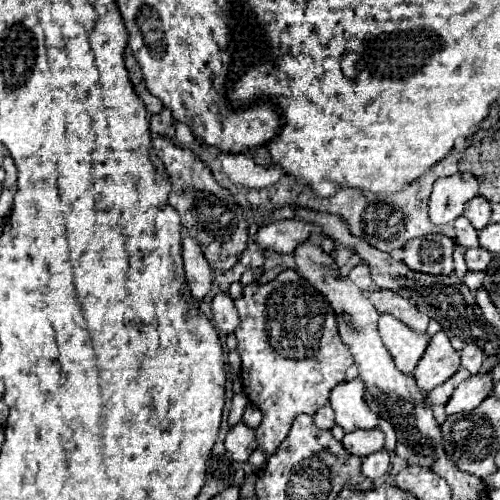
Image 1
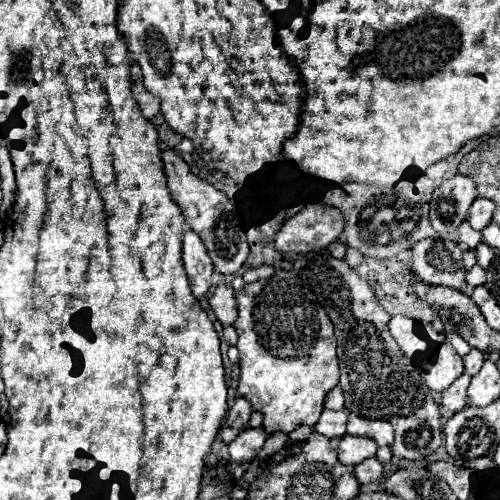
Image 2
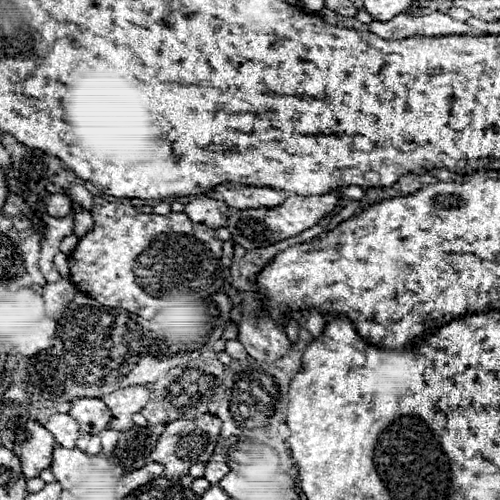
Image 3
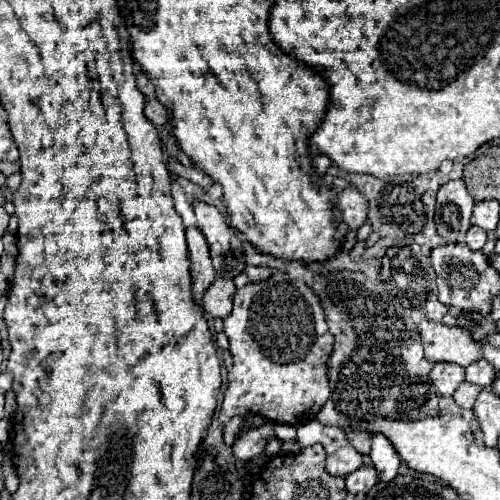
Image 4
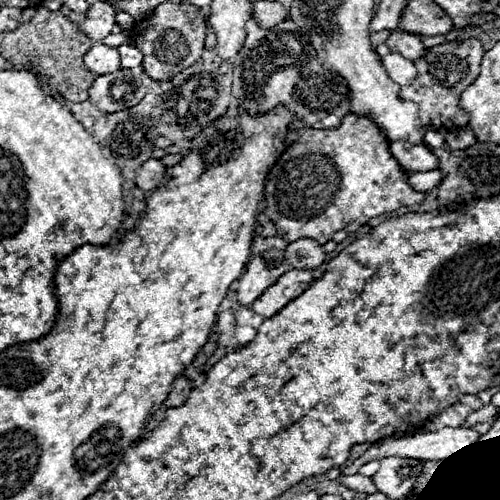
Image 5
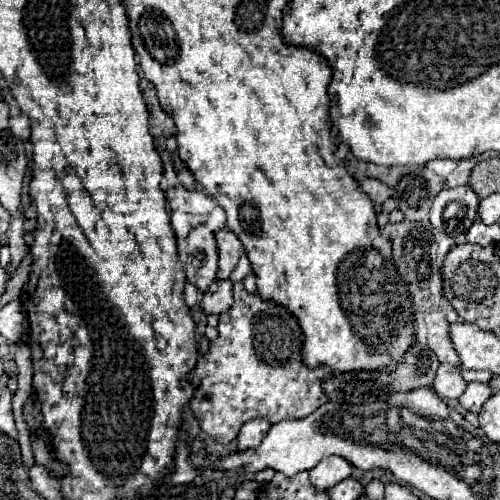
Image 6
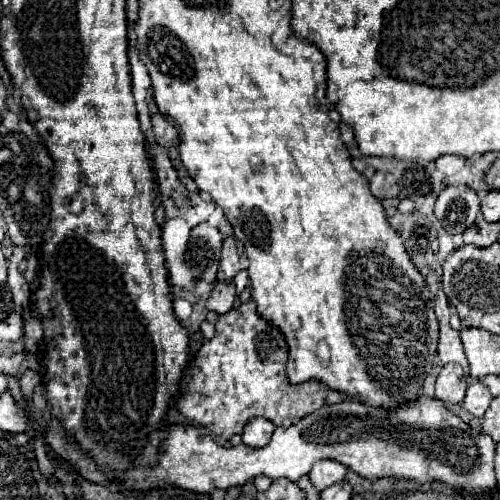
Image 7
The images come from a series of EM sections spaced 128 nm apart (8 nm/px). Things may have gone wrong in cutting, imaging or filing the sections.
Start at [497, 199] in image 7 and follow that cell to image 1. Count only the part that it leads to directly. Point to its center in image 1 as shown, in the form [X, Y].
[478, 212]

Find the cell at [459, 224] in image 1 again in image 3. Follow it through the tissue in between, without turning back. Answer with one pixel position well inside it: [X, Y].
[214, 470]

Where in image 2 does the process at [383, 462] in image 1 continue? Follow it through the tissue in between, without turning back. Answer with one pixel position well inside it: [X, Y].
[371, 470]

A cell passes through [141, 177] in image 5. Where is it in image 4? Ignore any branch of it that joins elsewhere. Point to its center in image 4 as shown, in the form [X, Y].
[352, 203]

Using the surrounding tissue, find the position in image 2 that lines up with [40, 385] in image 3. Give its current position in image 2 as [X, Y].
[427, 427]

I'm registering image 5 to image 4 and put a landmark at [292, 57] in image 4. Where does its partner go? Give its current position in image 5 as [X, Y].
[61, 307]

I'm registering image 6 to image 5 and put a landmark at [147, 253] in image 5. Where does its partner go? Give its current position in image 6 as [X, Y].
[297, 158]

